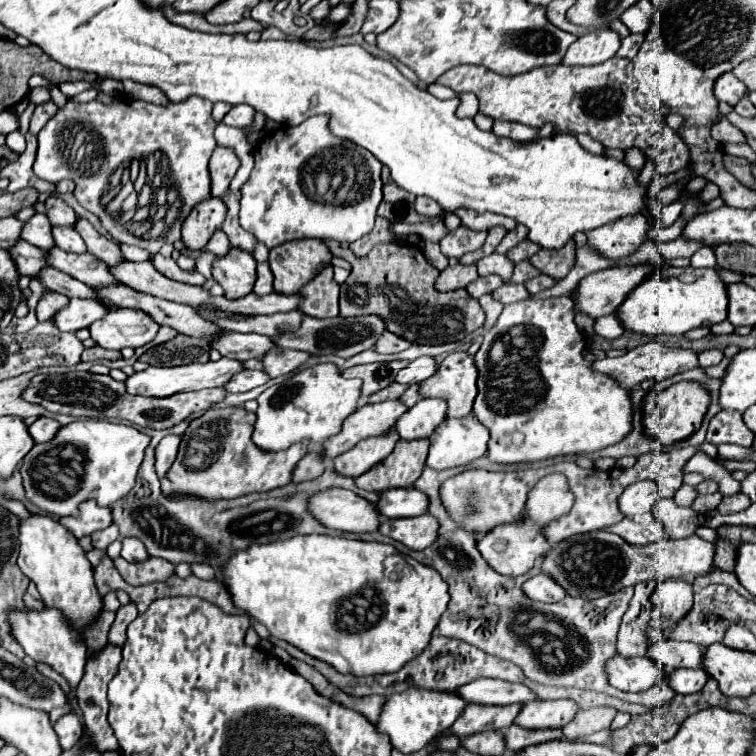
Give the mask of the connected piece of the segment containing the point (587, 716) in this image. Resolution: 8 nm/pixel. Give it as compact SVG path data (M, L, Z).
M589 708L589 710L577 710L575 718L563 728L563 734L573 740L577 736L587 736L599 730L607 730L615 718L617 710L613 708Z

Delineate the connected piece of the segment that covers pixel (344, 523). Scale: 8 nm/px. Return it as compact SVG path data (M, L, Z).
M343 488L315 492L307 500L307 510L323 526L341 532L375 532L381 522L371 502Z

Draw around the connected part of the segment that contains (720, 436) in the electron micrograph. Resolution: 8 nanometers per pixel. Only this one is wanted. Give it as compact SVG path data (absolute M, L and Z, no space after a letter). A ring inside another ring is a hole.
M721 410L717 416L713 416L709 430L707 430L707 442L711 444L737 444L749 448L755 440L755 434L745 428L745 422L741 420L741 412L735 410Z

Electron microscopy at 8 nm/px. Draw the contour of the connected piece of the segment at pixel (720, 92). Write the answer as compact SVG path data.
M731 72L723 74L715 82L715 96L721 102L727 102L729 106L735 106L745 94L747 94L747 86L741 80L737 80Z

